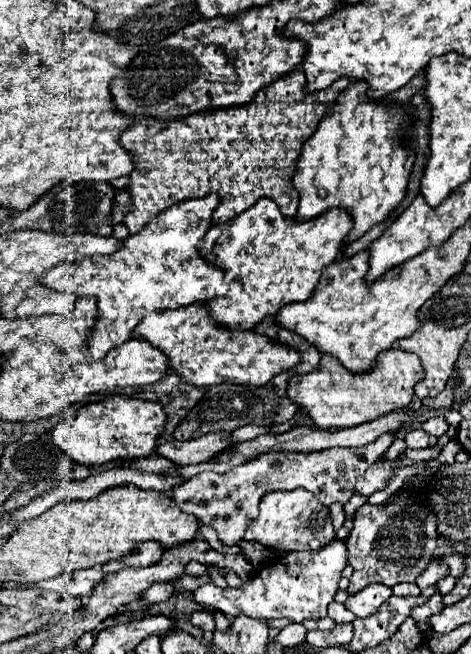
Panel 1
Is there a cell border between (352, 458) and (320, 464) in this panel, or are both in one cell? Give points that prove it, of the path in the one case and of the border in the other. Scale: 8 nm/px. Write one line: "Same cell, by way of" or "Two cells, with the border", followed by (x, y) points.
Same cell, by way of (335, 455)

